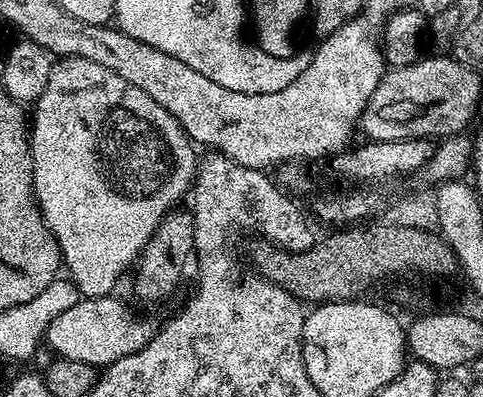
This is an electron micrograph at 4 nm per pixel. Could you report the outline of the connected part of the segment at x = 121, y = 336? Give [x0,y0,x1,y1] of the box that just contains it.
[44,296,154,368]

